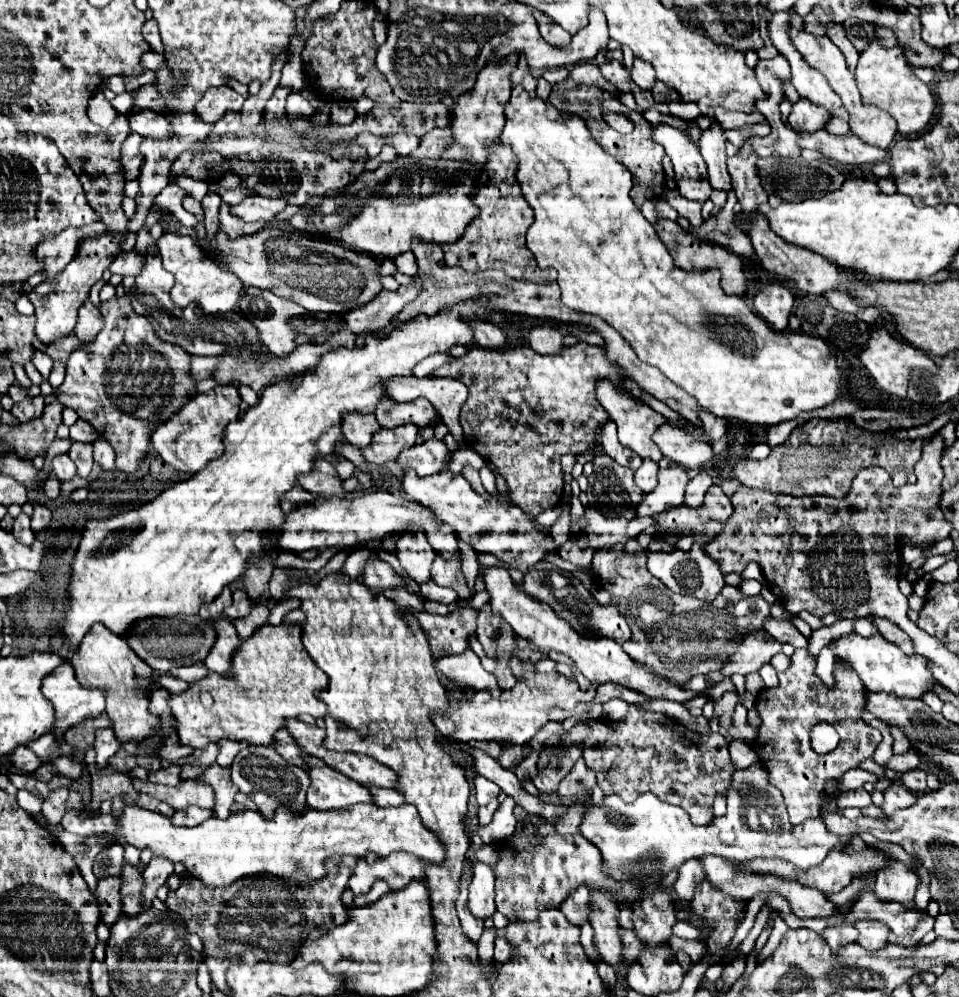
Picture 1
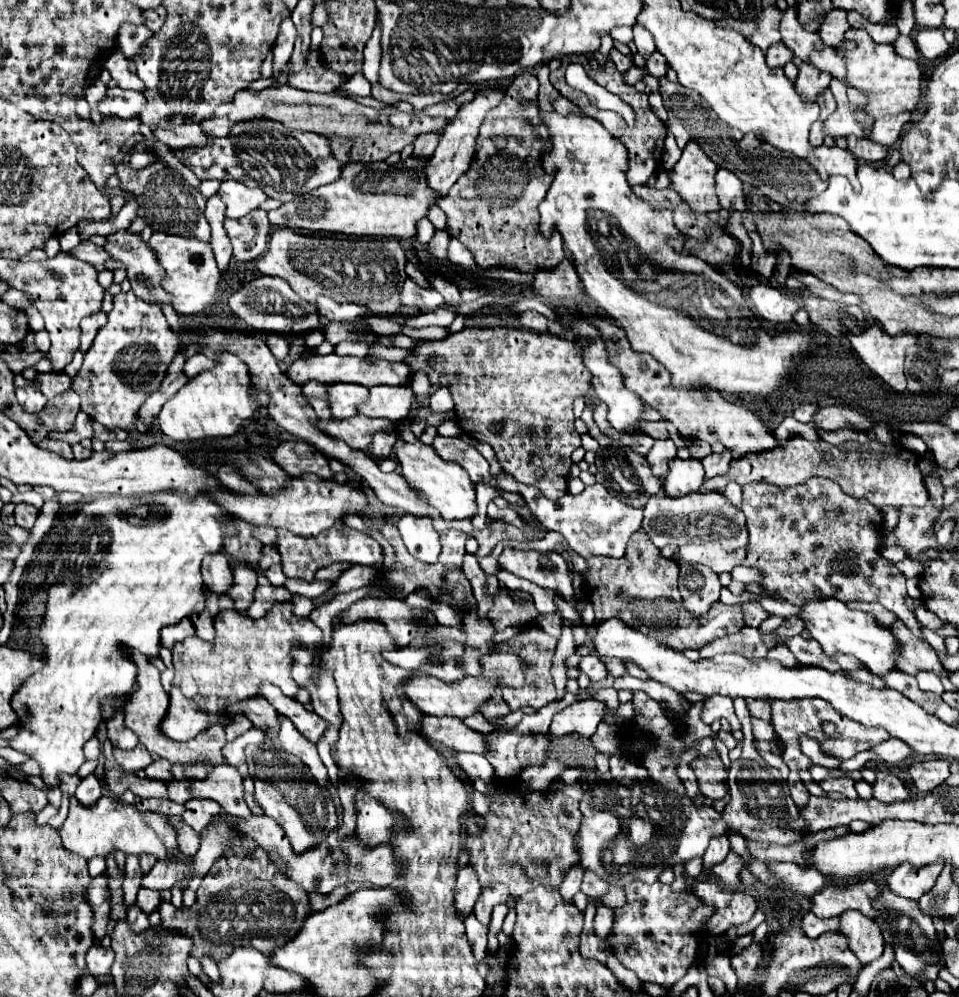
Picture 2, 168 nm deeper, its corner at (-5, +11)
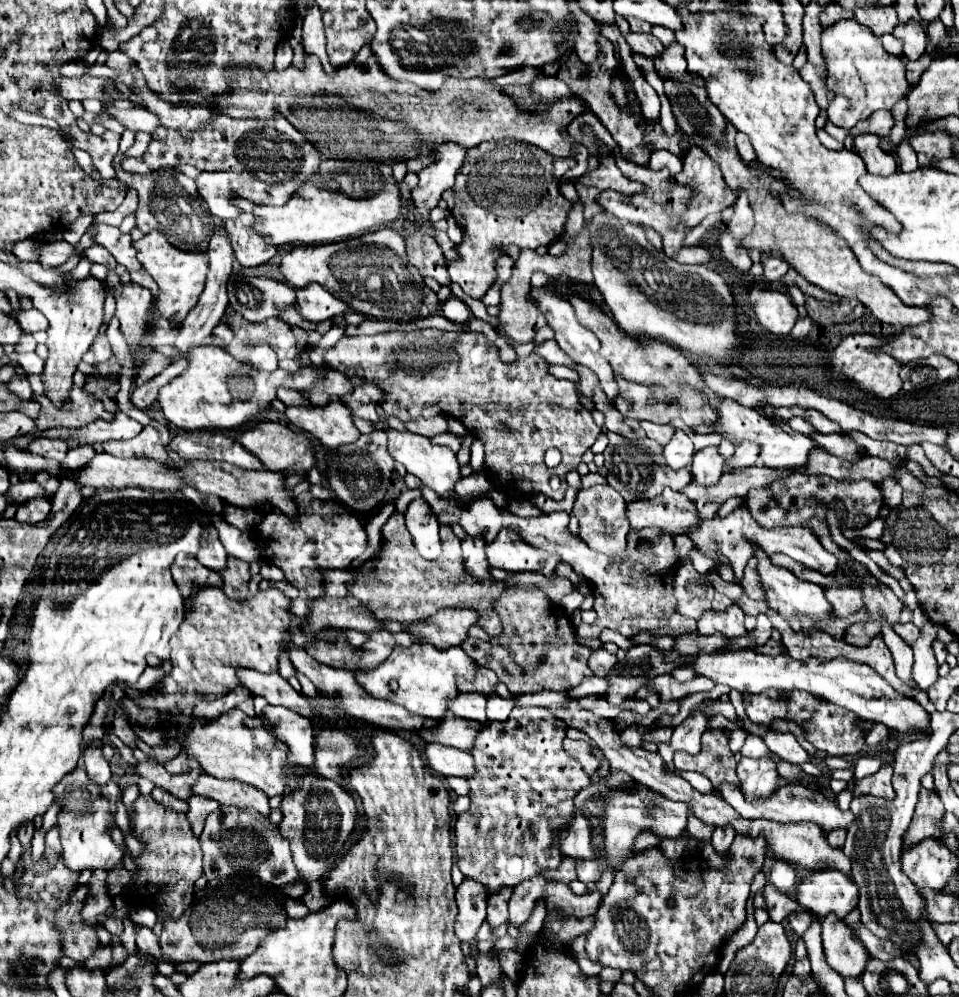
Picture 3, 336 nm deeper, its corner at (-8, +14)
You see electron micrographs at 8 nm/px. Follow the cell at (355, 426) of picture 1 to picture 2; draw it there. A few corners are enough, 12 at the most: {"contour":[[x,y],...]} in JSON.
{"contour":[[357,383],[329,387],[335,419],[355,417],[369,389]]}

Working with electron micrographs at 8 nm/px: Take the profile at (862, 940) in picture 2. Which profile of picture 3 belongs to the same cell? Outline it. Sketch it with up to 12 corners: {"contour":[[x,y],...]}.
{"contour":[[834,914],[822,920],[826,964],[842,978],[868,962],[864,944]]}

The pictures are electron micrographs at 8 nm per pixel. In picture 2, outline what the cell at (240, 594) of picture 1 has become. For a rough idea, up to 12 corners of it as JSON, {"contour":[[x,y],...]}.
{"contour":[[235,563],[229,597],[237,611],[253,603],[257,573],[251,565]]}

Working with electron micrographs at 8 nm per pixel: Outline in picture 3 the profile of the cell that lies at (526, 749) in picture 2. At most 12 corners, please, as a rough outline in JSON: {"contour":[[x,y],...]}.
{"contour":[[550,708],[472,744],[458,868],[489,892],[562,862],[590,784]]}

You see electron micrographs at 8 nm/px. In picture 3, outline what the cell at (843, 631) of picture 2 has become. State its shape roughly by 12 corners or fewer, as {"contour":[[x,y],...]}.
{"contour":[[756,550],[770,608],[786,620],[824,620],[824,588],[798,580]]}

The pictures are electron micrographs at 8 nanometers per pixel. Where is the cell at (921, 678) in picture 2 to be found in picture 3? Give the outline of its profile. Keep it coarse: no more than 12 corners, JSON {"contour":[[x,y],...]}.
{"contour":[[936,626],[920,630],[914,650],[914,680],[928,690],[938,678],[932,642]]}

